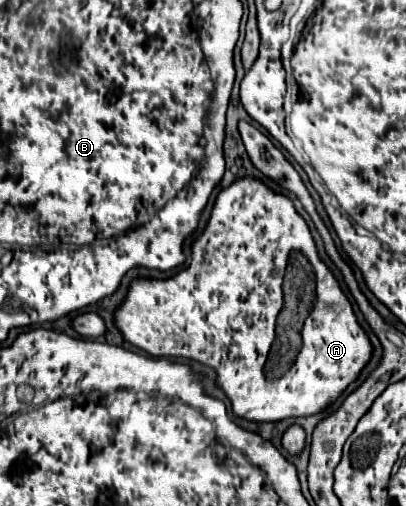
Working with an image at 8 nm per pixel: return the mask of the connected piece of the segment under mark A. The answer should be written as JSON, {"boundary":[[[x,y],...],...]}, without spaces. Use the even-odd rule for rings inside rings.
{"boundary":[[[237,179],[233,185],[225,187],[219,195],[217,195],[217,201],[215,201],[215,207],[213,207],[213,213],[211,213],[211,219],[205,227],[205,231],[197,237],[197,241],[193,243],[193,259],[191,259],[191,265],[173,275],[171,279],[159,279],[159,281],[135,281],[129,289],[129,295],[125,299],[125,303],[117,309],[115,313],[115,319],[117,319],[117,327],[121,329],[125,341],[133,343],[135,347],[143,349],[145,353],[153,355],[153,357],[185,357],[185,359],[195,359],[207,367],[213,367],[217,371],[217,383],[219,387],[225,391],[225,395],[229,397],[231,401],[231,409],[235,415],[239,417],[245,417],[245,419],[251,419],[251,421],[279,421],[279,419],[287,419],[287,417],[301,417],[301,415],[311,415],[311,413],[317,413],[321,409],[325,409],[351,381],[357,379],[359,371],[365,367],[365,363],[371,359],[371,343],[369,343],[369,337],[367,333],[361,329],[361,325],[357,323],[357,317],[353,313],[353,307],[349,303],[349,299],[345,297],[345,293],[341,291],[337,279],[333,277],[333,273],[325,267],[325,263],[319,259],[317,255],[317,249],[315,249],[315,243],[313,243],[313,237],[309,233],[309,227],[307,223],[303,221],[301,215],[297,215],[293,203],[289,197],[285,195],[277,195],[273,193],[271,189],[267,189],[261,181],[255,181],[255,179]],[[291,253],[303,253],[311,267],[315,269],[315,275],[317,275],[317,301],[315,301],[315,307],[313,307],[313,315],[309,315],[305,319],[305,325],[303,325],[303,347],[293,363],[291,369],[287,369],[279,379],[267,379],[265,375],[265,361],[267,361],[267,355],[269,355],[269,349],[275,341],[275,319],[283,307],[283,293],[281,293],[281,285],[283,285],[283,275],[285,275],[285,267],[289,263],[289,257]]]}

